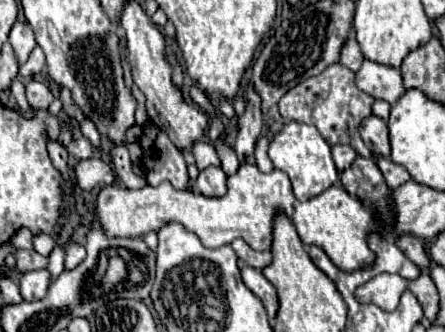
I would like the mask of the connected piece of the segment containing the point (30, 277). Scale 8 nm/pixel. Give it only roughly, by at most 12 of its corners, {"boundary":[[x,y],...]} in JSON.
{"boundary":[[46,269],[24,273],[20,295],[38,301],[46,295],[50,275]]}

